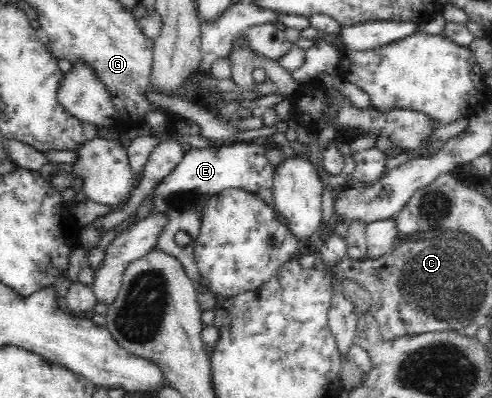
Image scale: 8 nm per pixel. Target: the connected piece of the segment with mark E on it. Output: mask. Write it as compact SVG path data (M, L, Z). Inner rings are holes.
M257 141L254 142L233 142L231 146L223 146L219 149L213 148L192 148L187 151L181 162L175 166L175 170L171 170L171 174L155 188L153 194L154 197L154 211L163 212L167 214L168 226L162 231L159 236L156 247L160 250L167 251L167 253L175 256L182 263L182 266L187 272L188 278L191 278L193 283L198 285L199 288L202 286L207 286L207 280L201 276L199 270L197 269L194 250L195 250L195 240L199 237L201 228L201 216L203 206L205 202L211 195L220 193L226 188L238 188L245 189L246 191L251 191L251 194L258 195L268 206L274 207L274 194L273 194L273 178L276 172L276 166L269 163L267 156L265 156L265 146L259 144ZM183 231L191 237L191 242L187 246L179 246L175 242L176 233Z

